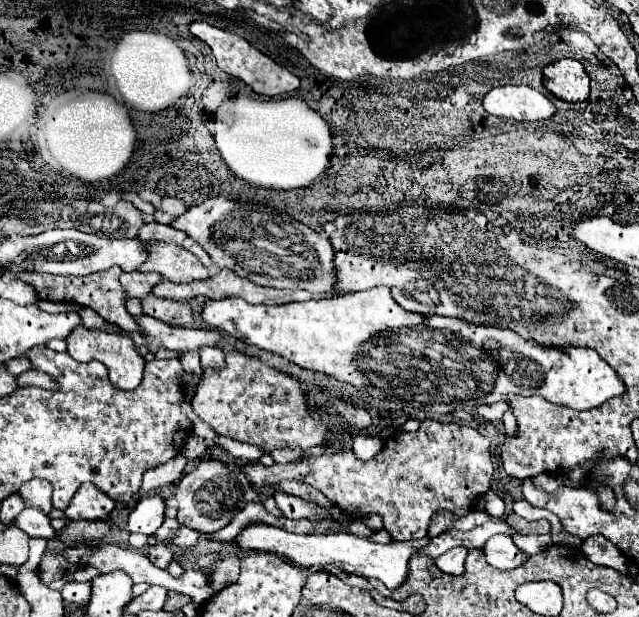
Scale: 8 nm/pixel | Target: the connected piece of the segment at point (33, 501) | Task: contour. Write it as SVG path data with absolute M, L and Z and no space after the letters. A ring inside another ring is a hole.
M32 479L26 485L22 485L22 489L18 493L24 499L26 507L34 507L34 509L44 511L44 515L50 515L50 511L52 511L52 489L50 489L48 481Z

